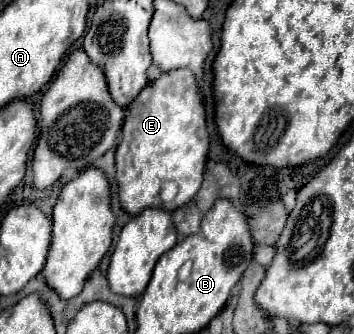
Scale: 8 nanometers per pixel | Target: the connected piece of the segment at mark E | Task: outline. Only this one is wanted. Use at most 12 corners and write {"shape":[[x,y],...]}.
{"shape":[[162,73],[116,149],[130,215],[174,211],[202,183],[210,137],[196,77]]}

